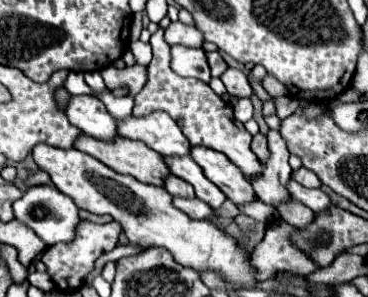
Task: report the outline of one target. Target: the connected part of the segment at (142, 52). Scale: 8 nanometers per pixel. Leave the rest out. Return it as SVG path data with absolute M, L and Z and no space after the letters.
M134 41L130 43L130 51L134 55L136 65L148 65L152 59L152 51L150 51L150 43L142 43L142 41Z

